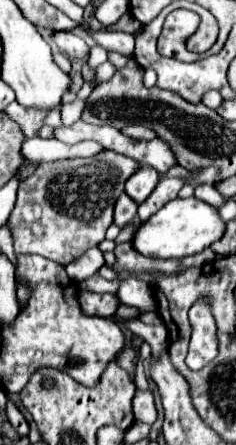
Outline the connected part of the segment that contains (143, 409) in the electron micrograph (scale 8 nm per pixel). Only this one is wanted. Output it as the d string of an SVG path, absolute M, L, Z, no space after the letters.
M150 391L146 393L136 393L134 397L134 419L142 423L154 423L156 421L156 407L154 407L154 397Z

